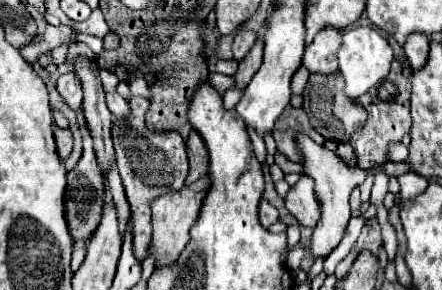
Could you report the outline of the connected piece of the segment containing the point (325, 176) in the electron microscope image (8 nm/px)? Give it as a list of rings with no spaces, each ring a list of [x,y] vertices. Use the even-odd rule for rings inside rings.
[[[297,134],[297,142],[299,142],[299,150],[305,158],[305,174],[315,180],[315,192],[317,192],[317,198],[321,202],[321,220],[315,226],[313,236],[311,236],[311,252],[313,252],[313,256],[319,258],[319,256],[327,256],[341,242],[345,228],[347,228],[347,222],[351,218],[349,194],[355,186],[359,186],[365,180],[367,172],[359,170],[359,168],[349,168],[331,150],[315,144],[305,134]]]

